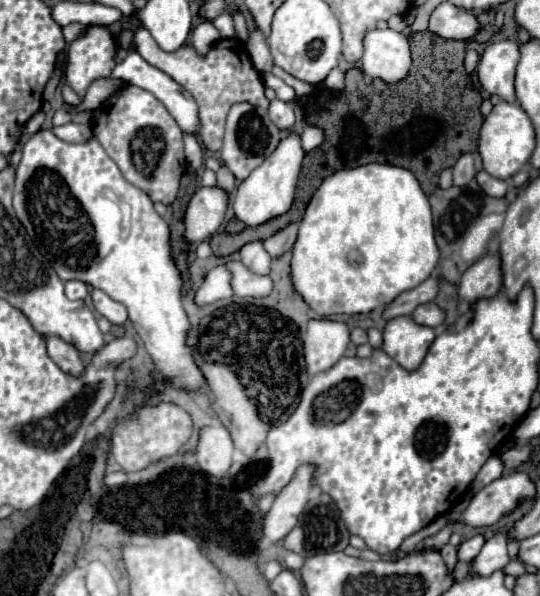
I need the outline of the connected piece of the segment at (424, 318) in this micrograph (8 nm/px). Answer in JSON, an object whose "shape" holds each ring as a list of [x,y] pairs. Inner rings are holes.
{"shape":[[[432,302],[432,304],[422,304],[420,308],[416,308],[412,312],[412,320],[416,324],[422,326],[430,326],[430,328],[438,328],[444,322],[444,312]]]}

